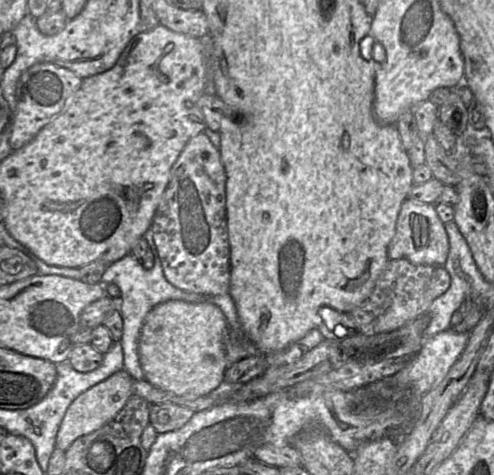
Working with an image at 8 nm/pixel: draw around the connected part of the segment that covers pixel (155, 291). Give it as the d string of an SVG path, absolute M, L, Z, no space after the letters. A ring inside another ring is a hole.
M157 249L156 260L151 269L145 269L141 262L130 253L117 262L108 265L100 283L103 285L114 283L120 288L121 297L118 300L118 308L123 319L123 334L121 339L123 369L134 380L144 380L145 375L140 364L138 352L139 338L144 319L147 313L157 304L169 300L182 300L184 290L173 286L166 279Z

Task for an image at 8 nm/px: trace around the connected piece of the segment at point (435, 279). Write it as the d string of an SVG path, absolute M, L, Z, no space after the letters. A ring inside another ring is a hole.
M389 259L369 297L346 314L352 319L357 333L377 335L391 332L425 313L434 299L443 294L449 286L450 275L444 266L413 264L406 259Z

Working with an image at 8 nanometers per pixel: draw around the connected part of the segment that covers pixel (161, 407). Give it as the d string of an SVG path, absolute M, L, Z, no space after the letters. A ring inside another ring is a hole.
M173 403L151 404L150 424L158 434L175 431L183 427L195 412Z

